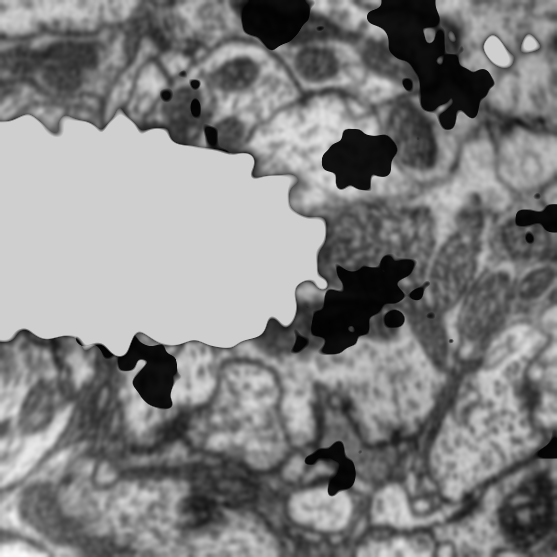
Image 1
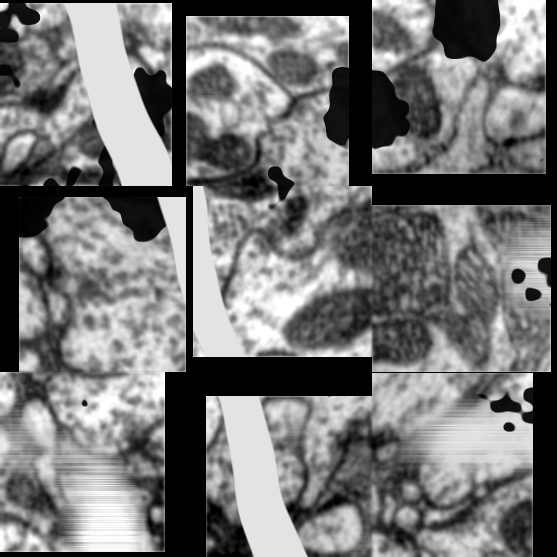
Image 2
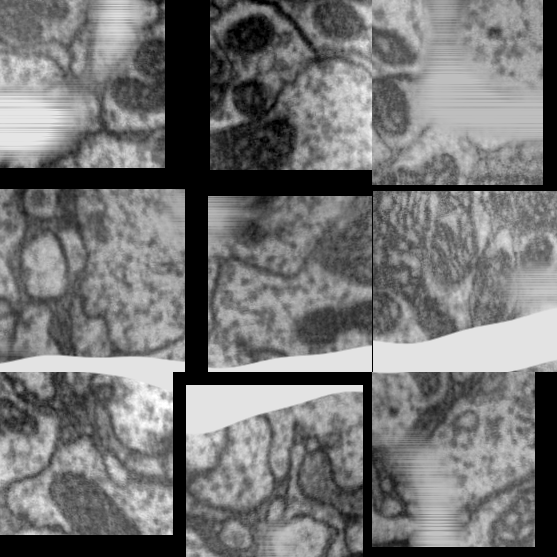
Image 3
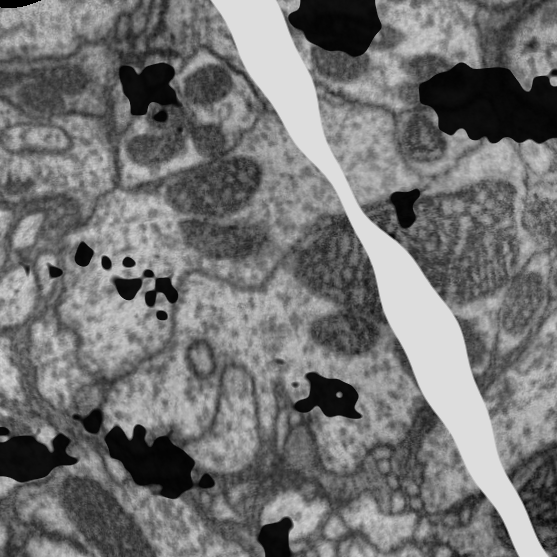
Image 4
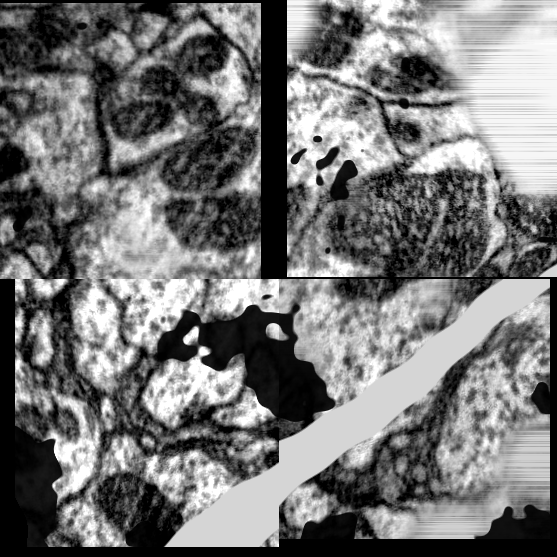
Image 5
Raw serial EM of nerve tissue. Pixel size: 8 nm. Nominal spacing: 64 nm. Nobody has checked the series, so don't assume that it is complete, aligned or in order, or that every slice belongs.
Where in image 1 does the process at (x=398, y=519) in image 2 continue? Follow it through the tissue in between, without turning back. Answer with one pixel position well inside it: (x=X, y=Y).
(x=422, y=506)

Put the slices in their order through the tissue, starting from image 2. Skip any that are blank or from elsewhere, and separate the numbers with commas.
2, 1, 3, 4, 5

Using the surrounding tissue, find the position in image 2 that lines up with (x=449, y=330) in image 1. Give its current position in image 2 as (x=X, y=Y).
(x=496, y=342)

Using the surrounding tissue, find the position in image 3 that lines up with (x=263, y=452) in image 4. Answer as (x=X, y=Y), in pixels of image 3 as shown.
(x=277, y=480)

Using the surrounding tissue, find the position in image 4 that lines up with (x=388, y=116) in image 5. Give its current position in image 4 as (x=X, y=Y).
(x=408, y=133)

